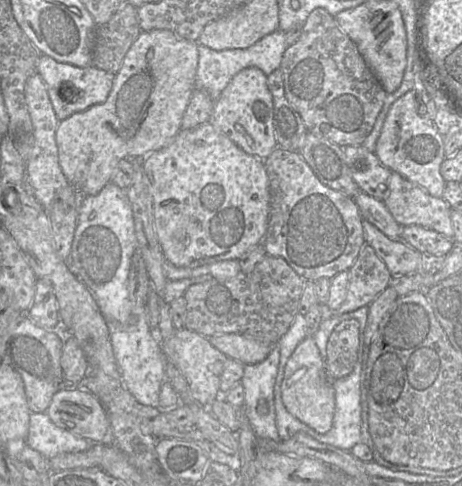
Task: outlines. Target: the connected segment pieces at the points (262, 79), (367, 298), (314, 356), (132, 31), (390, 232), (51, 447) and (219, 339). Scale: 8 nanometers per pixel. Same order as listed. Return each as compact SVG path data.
M256 67L238 72L214 102L209 122L248 154L264 160L278 146L273 126L273 97L267 86L267 75Z
M365 244L354 264L347 271L349 283L347 295L339 309L332 315L342 315L371 304L390 284L392 275L375 250Z
M311 337L305 338L288 359L281 384L281 398L290 414L317 433L326 433L332 426L335 412L335 390L325 376L325 361Z
M129 3L122 5L108 22L96 26L92 38L91 66L116 74L141 32L137 7Z
M365 193L352 196L357 204L362 219L370 222L392 240L401 240L403 226L400 225L387 209L385 203Z
M46 412L31 413L29 432L24 442L46 458L85 451L93 444L55 425Z
M236 333L216 334L208 338L229 359L235 359L244 365L262 362L273 347Z

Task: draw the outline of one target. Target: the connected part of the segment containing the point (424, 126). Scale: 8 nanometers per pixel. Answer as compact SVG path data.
M414 90L405 93L390 107L374 153L392 172L418 185L430 195L442 198L446 185L440 173L440 166L446 159L443 135L437 130L433 120L420 114Z

